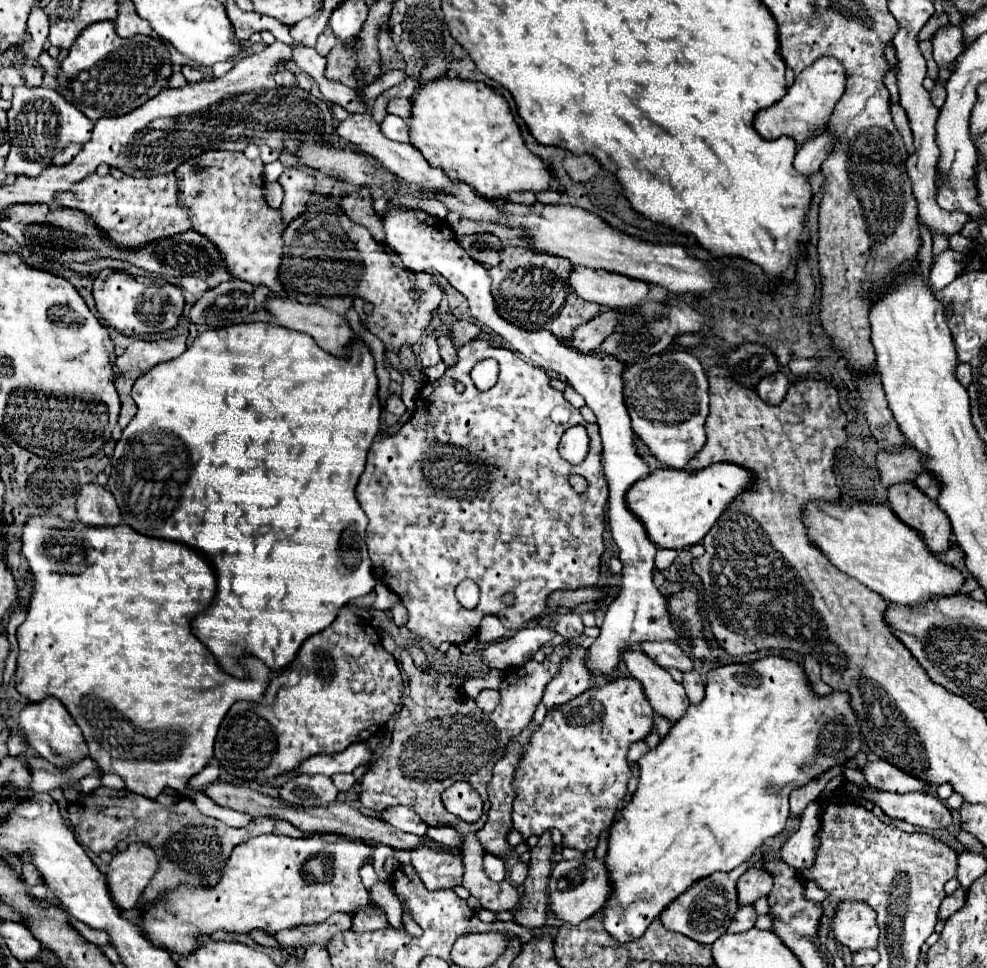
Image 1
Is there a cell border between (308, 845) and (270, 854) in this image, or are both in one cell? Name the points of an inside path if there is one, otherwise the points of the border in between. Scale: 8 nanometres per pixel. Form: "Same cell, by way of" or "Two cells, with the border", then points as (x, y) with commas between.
Same cell, by way of (298, 860)

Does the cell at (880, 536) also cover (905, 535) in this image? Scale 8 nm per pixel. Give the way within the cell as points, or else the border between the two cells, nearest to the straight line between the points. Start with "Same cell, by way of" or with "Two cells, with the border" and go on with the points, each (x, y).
Same cell, by way of (892, 537)

